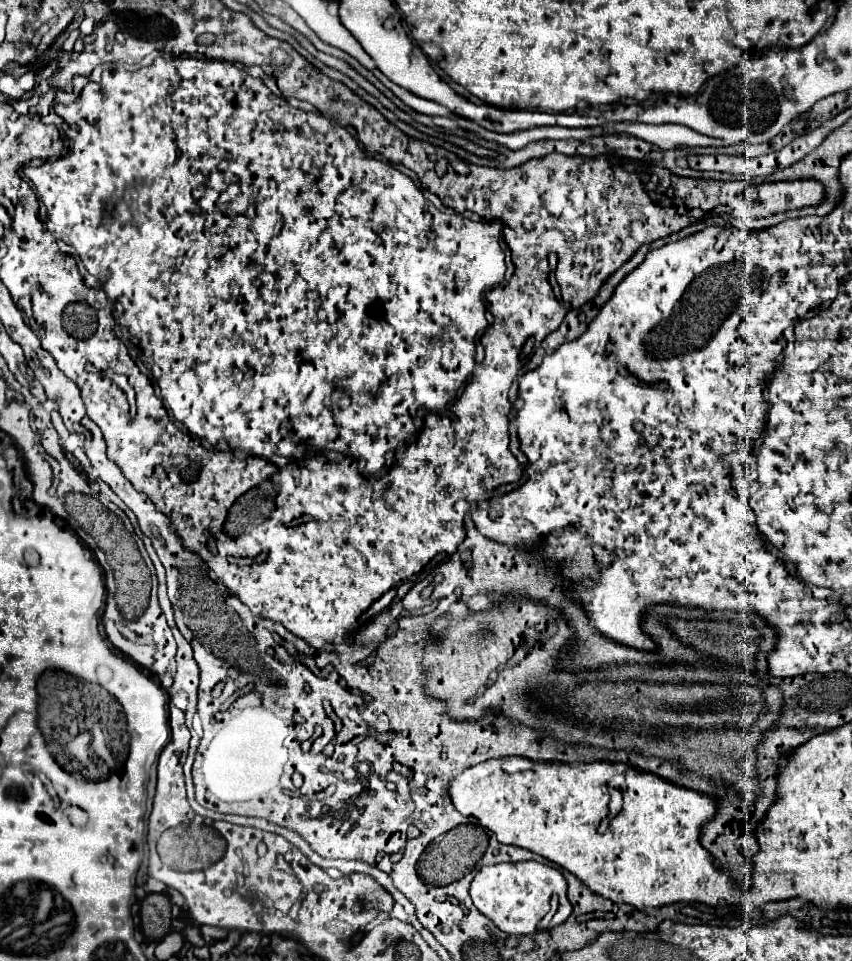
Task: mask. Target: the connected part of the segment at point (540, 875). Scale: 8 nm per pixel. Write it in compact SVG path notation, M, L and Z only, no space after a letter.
M518 861L518 863L498 863L498 865L484 865L472 885L470 885L470 897L476 909L488 917L500 931L508 935L530 935L538 931L540 919L550 911L550 899L552 895L558 895L558 911L552 917L552 927L566 921L566 917L572 911L572 905L568 901L568 883L566 877L538 861Z

